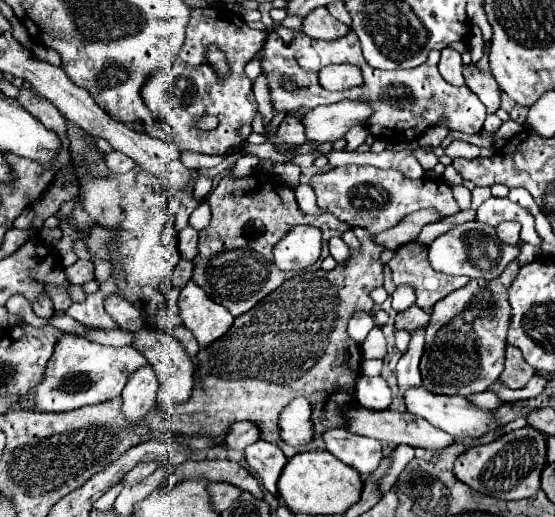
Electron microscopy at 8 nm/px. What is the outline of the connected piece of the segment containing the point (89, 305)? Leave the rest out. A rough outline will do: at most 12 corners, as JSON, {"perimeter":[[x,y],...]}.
{"perimeter":[[114,277],[100,283],[100,291],[84,303],[72,303],[66,315],[88,327],[116,329],[102,301],[120,293]]}

